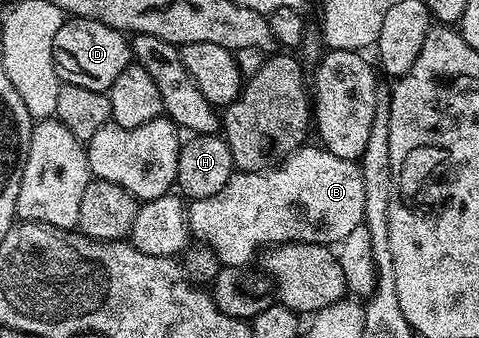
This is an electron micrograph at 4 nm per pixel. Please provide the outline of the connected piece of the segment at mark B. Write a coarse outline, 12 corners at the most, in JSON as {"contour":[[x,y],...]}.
{"contour":[[297,148],[190,200],[227,268],[364,223],[355,161]]}

